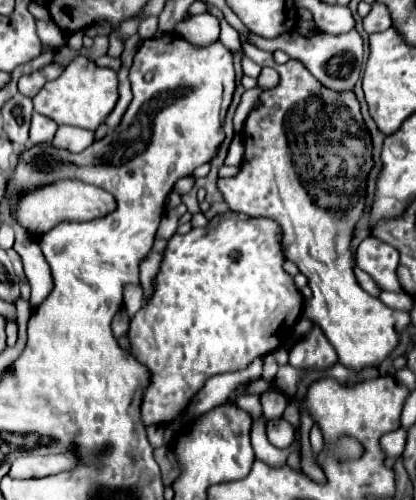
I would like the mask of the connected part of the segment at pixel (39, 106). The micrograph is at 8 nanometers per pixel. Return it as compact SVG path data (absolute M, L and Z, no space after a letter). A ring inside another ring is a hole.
M75 56L59 78L47 82L39 90L39 94L33 98L33 106L35 112L55 120L57 124L69 124L95 132L117 104L119 98L117 86L119 86L117 72L113 72L111 68L97 68L85 56Z

